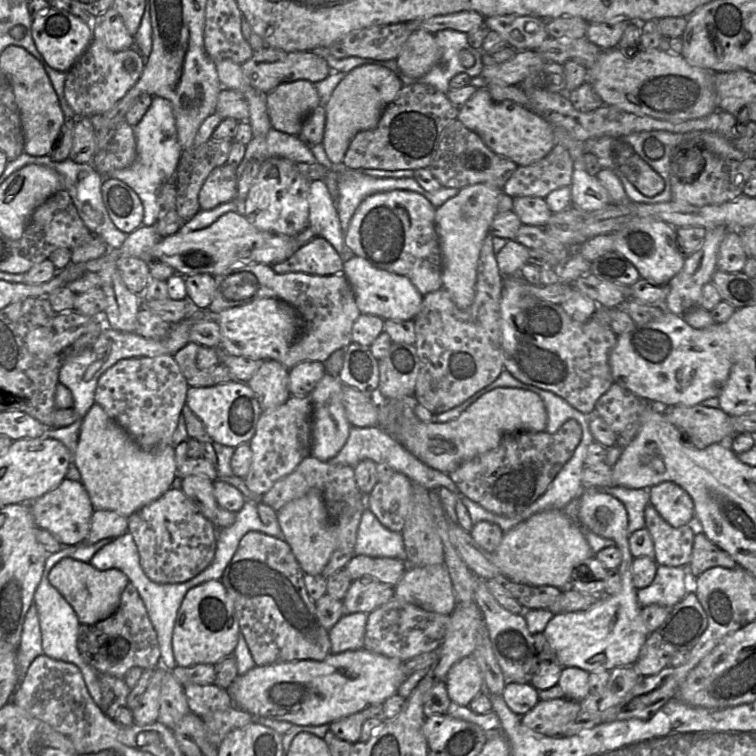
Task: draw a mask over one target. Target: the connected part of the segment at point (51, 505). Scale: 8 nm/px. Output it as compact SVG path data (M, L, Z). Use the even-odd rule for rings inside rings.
M65 477L58 486L28 504L37 527L51 532L63 546L78 545L87 537L94 507L81 481Z

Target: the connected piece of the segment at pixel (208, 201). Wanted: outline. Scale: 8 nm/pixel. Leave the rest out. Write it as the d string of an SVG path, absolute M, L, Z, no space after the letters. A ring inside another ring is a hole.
M223 164L215 167L205 179L198 195L201 210L210 210L236 199L236 168Z

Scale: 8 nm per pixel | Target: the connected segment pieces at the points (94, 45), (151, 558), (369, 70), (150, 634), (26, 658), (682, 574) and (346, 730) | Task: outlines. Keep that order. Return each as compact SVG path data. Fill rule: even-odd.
M93 39L85 52L67 72L65 99L78 118L90 118L103 114L114 107L139 80L145 58L132 47L114 52Z
M170 488L127 519L127 531L132 534L137 546L141 567L153 582L186 582L200 574L213 561L217 529L179 488Z
M373 64L358 66L344 76L325 106L326 124L322 145L333 163L343 161L356 133L377 127L385 108L395 99L402 86L402 81L392 70Z
M130 582L111 616L94 624L79 625L77 642L83 659L98 671L109 675L123 677L132 667L155 669L160 665L156 631L136 587Z
M32 603L25 616L21 641L17 648L16 667L19 683L25 676L32 661L42 653L39 615L36 605Z
M658 565L652 583L646 588L637 590L637 601L641 608L651 604L672 608L687 594L692 584L688 566Z
M383 704L371 705L350 716L329 724L329 730L339 739L355 744L360 741L363 723L369 718L383 718Z

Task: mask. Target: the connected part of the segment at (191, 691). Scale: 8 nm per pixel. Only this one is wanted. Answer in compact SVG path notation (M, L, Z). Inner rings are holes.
M214 684L185 686L184 692L190 712L200 718L232 706L227 689L221 689Z

